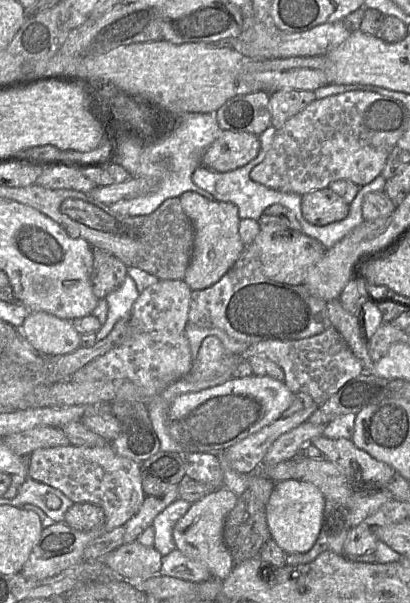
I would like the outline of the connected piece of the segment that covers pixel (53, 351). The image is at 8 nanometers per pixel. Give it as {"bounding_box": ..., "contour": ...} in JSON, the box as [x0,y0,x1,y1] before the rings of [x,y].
{"bounding_box":[17,311,80,355],"contour":[[[30,311],[17,329],[45,355],[70,354],[80,347],[80,334],[72,322],[45,311]]]}

